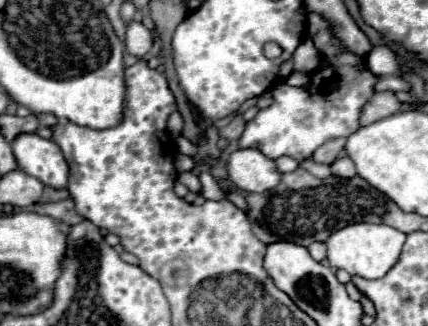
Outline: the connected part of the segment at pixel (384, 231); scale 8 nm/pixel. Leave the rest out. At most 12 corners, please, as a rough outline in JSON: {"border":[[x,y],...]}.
{"border":[[355,223],[327,239],[327,261],[363,279],[381,279],[405,235]]}

